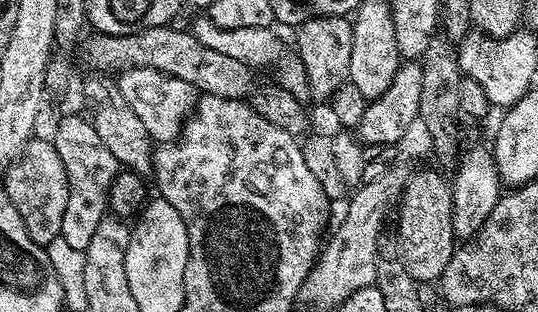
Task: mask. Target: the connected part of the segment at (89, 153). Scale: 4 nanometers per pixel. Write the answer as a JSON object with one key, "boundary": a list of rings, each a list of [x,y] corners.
{"boundary":[[[63,114],[60,117],[53,143],[65,165],[65,178],[69,178],[69,206],[65,206],[61,236],[69,242],[69,246],[73,246],[73,250],[86,252],[97,226],[101,226],[103,217],[108,215],[111,187],[121,171],[121,165],[101,142],[100,135],[86,115]]]}

